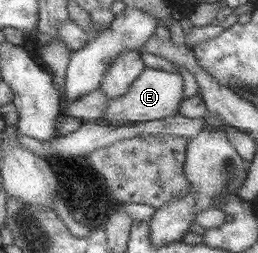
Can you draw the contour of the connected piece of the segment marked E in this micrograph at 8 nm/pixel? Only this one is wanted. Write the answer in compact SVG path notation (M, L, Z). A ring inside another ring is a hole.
M144 67L138 78L132 82L128 90L120 98L109 99L108 106L103 115L96 119L100 119L107 125L115 127L125 125L126 123L160 120L171 117L176 114L177 107L183 100L182 86L184 86L184 82L178 73Z

